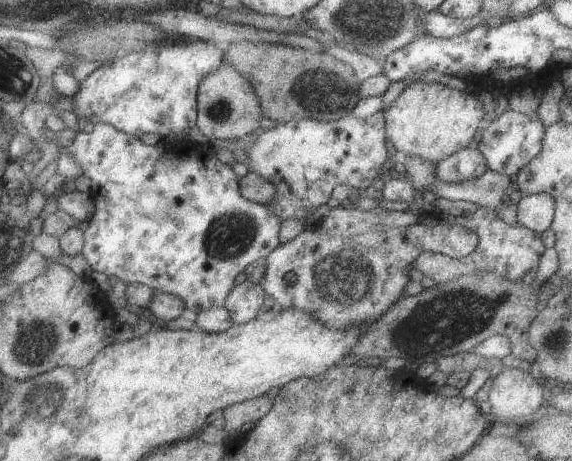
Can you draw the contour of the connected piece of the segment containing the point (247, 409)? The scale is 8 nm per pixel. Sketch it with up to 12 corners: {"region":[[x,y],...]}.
{"region":[[265,394],[223,410],[227,438],[273,413]]}

